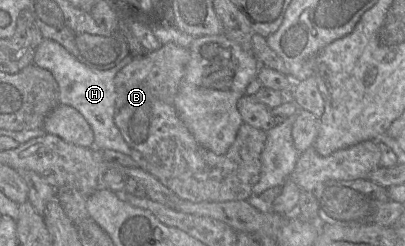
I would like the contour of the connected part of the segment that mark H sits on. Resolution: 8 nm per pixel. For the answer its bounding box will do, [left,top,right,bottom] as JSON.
[33,39,137,155]

